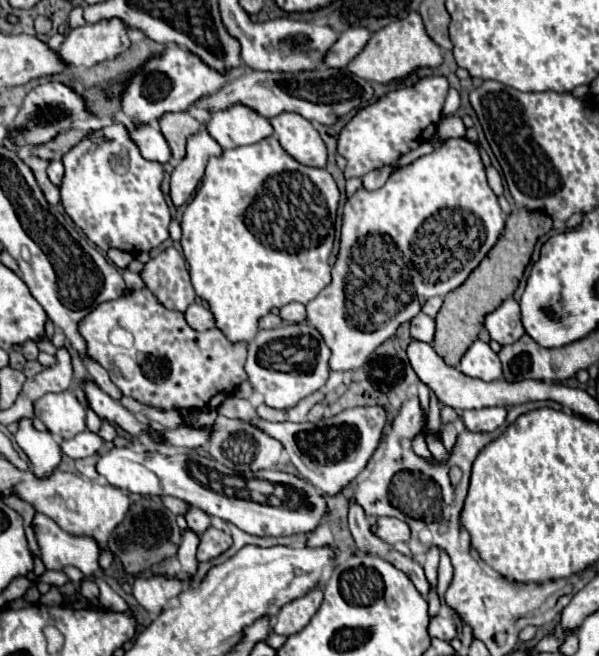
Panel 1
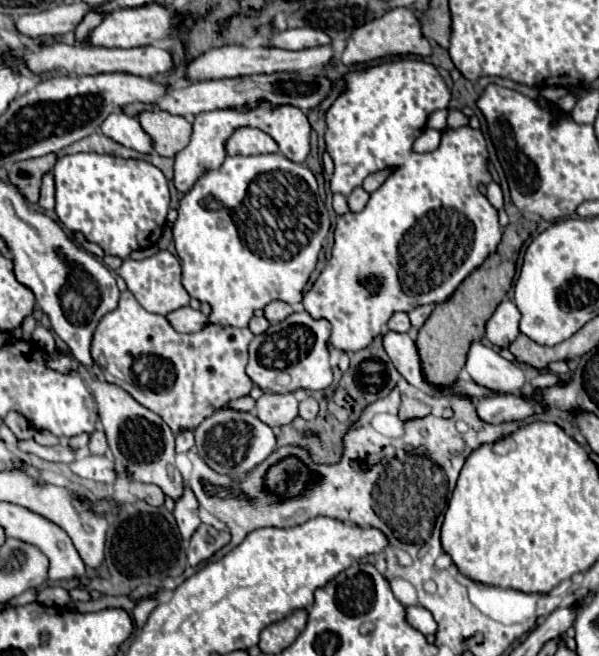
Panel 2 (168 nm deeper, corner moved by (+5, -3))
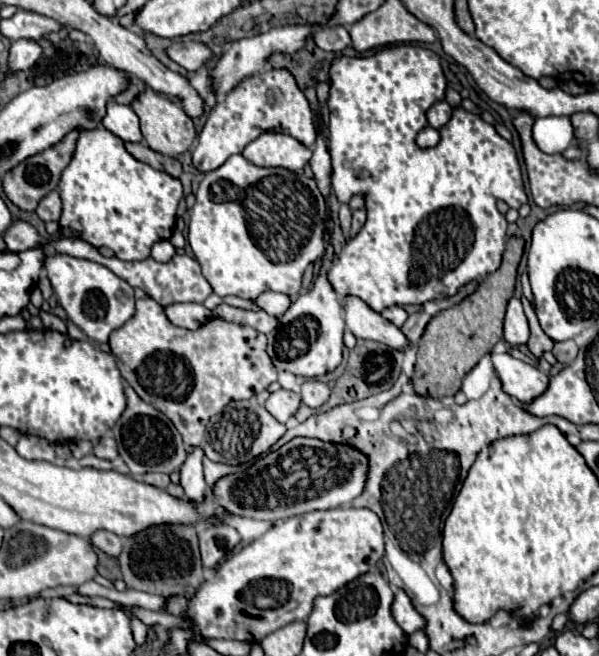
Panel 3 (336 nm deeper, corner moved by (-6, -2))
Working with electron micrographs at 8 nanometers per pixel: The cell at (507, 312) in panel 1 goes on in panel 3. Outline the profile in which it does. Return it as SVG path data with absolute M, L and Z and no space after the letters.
M513 297L507 305L507 315L505 315L505 327L503 327L503 337L509 345L521 345L527 343L529 339L529 327L527 327L527 317L523 313L523 305L517 297Z

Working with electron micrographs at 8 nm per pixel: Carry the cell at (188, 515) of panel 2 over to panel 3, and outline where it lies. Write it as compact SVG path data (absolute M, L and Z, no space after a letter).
M195 447L195 451L189 453L187 461L181 467L181 487L185 489L185 497L193 503L203 503L207 495L207 483L203 479L201 459L203 459L203 451Z

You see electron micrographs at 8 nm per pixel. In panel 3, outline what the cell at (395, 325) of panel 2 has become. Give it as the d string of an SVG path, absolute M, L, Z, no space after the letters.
M387 307L383 313L381 313L385 319L389 319L393 325L397 325L397 327L401 327L405 321L407 321L407 317L409 317L409 313L403 309L403 307Z

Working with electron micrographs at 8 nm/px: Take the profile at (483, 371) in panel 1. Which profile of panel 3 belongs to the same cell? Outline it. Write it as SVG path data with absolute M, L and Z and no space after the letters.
M489 353L489 359L501 381L501 389L513 399L529 403L547 389L549 375L541 373L529 363L515 359L509 353Z

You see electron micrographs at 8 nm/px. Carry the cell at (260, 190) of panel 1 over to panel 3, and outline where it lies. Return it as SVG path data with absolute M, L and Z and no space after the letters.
M233 155L223 167L209 171L195 193L195 205L189 215L189 245L205 279L219 297L237 295L253 301L265 291L297 295L305 269L325 253L325 217L327 203L315 177L283 167L257 167L243 155Z

